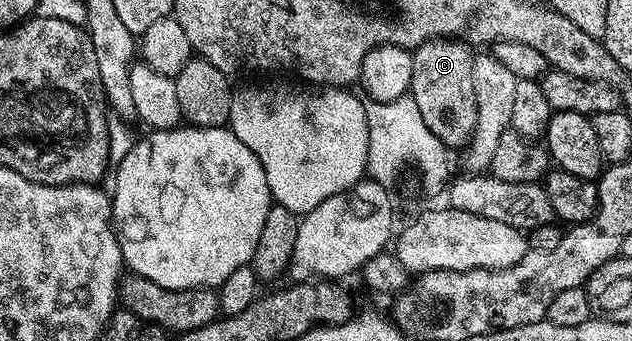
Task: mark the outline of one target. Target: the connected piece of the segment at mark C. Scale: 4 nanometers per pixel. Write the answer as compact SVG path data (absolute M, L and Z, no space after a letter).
M459 38L427 40L413 52L413 78L410 95L421 110L425 124L448 150L462 149L471 140L477 126L477 102L473 90L473 66L476 53L472 45Z

